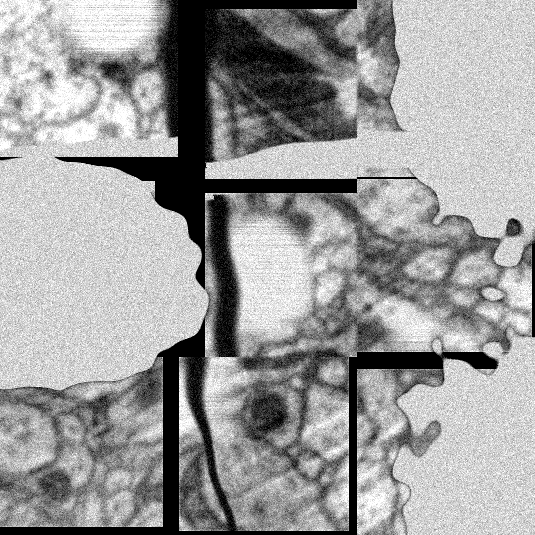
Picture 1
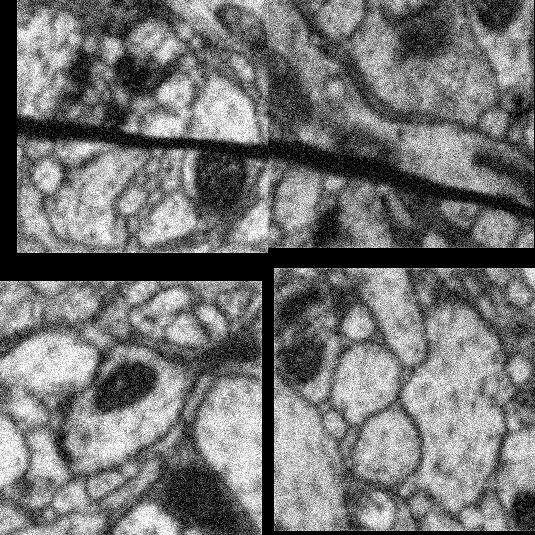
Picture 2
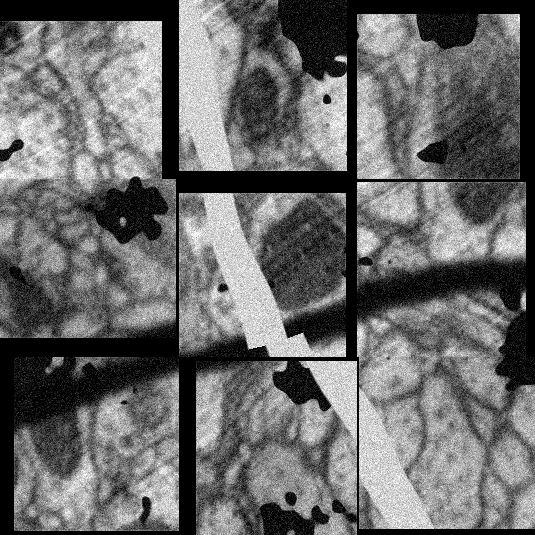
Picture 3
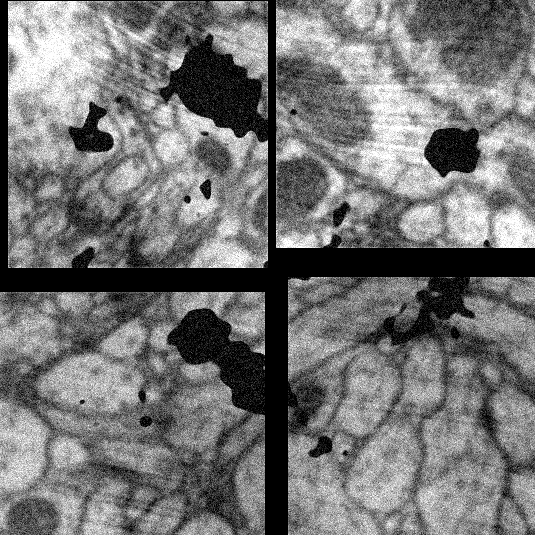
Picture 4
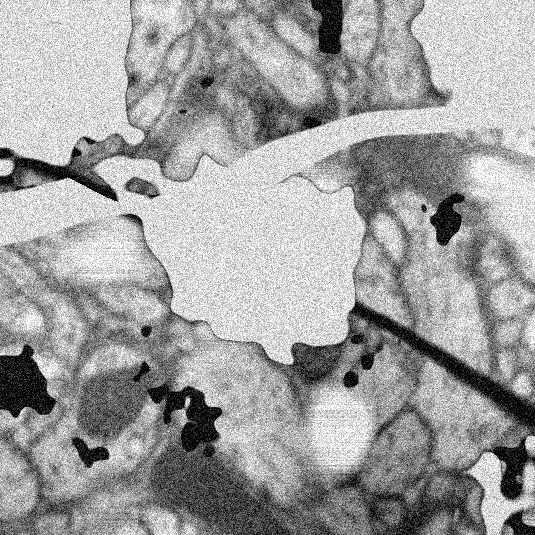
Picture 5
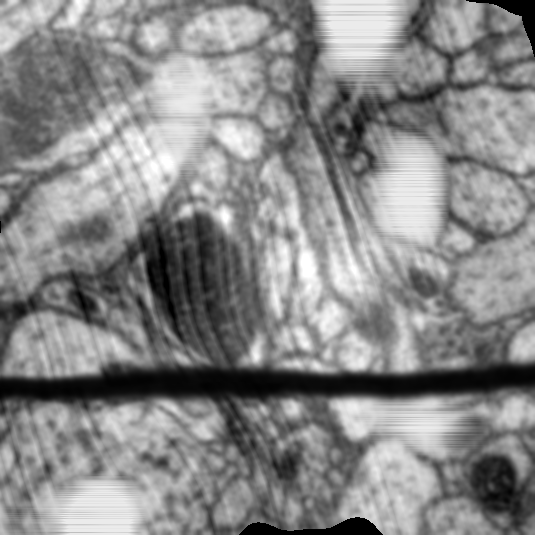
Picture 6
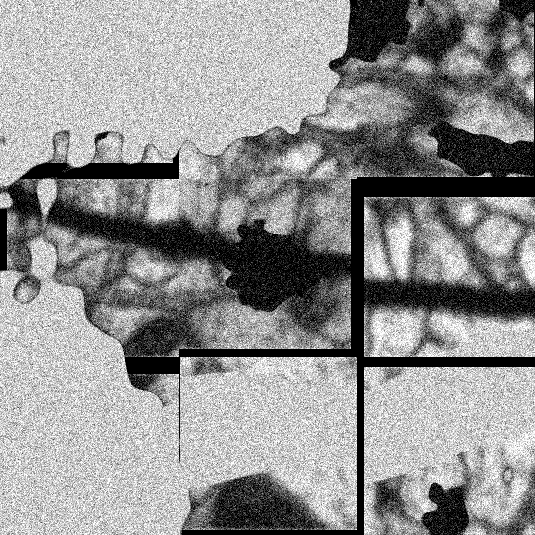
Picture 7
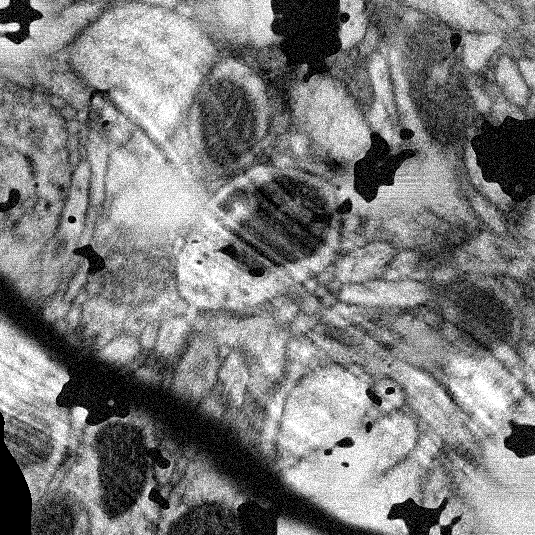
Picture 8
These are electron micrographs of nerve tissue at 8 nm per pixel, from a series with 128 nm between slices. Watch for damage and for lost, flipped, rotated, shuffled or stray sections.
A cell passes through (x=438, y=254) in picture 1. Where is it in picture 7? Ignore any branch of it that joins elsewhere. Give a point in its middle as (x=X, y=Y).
(x=461, y=209)

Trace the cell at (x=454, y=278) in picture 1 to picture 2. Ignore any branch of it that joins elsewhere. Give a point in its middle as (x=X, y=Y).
(x=498, y=230)

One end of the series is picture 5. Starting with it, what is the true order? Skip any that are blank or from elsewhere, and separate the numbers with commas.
5, 7, 2, 1, 4, 6, 3, 8

